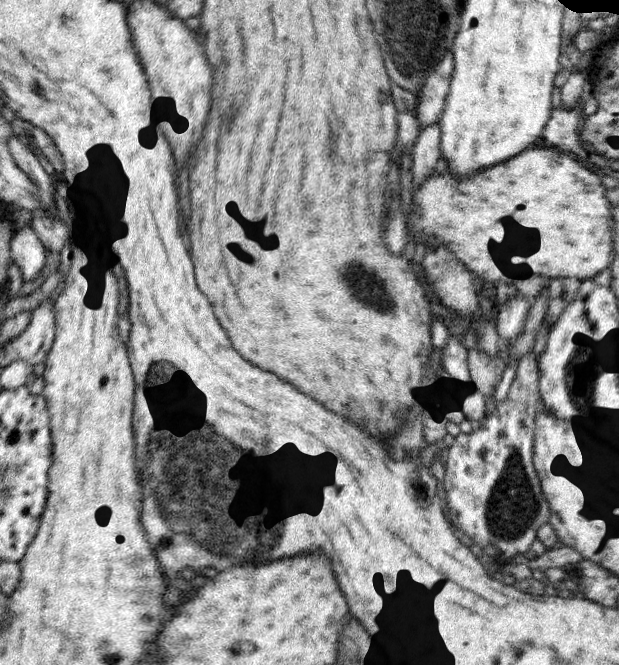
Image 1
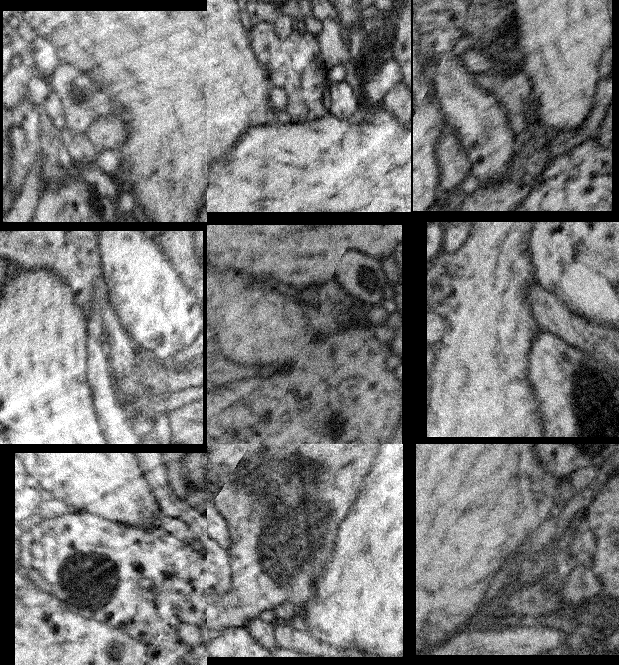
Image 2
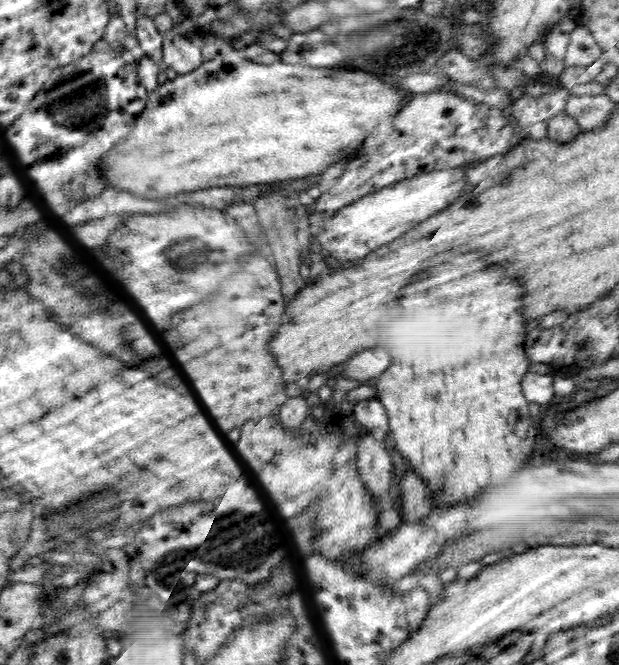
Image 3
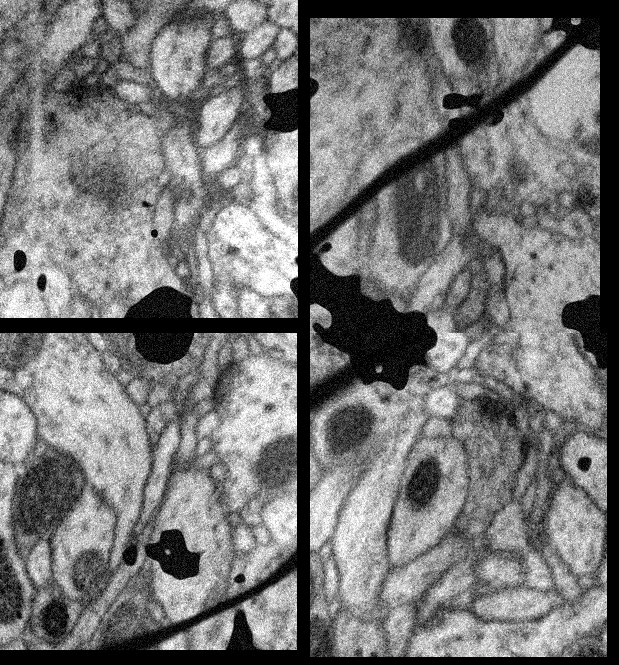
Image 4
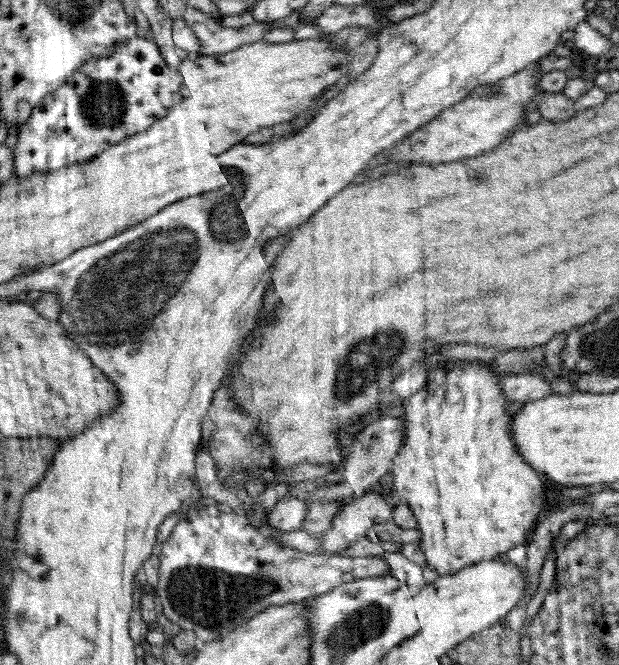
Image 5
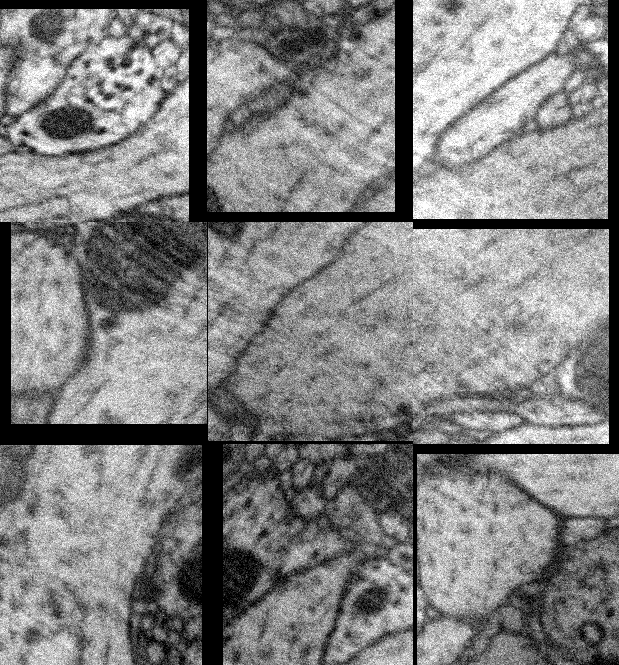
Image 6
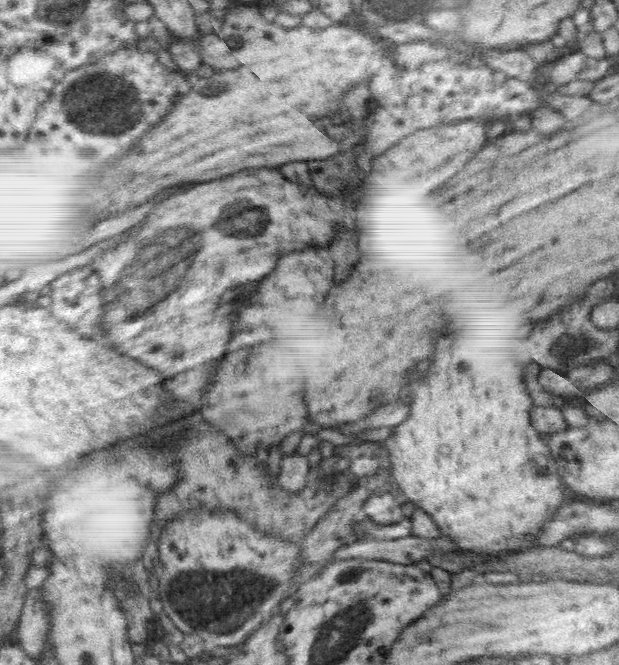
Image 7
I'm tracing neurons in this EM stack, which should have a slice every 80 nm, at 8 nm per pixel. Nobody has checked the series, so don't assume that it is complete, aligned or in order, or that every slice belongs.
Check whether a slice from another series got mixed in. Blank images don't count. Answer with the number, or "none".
4

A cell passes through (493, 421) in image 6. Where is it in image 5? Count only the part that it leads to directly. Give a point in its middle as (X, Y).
(526, 388)

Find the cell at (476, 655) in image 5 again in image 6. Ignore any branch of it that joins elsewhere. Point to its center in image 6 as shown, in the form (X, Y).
(510, 662)

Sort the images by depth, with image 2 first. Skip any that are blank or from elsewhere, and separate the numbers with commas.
2, 3, 7, 5, 1, 6

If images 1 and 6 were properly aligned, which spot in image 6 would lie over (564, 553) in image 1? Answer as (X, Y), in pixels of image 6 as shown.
(175, 652)

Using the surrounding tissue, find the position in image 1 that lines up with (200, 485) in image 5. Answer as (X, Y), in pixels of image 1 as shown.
(421, 465)

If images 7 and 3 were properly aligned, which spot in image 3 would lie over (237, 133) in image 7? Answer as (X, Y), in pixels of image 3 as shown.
(185, 151)

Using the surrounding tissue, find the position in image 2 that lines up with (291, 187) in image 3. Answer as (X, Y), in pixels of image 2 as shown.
(99, 371)

